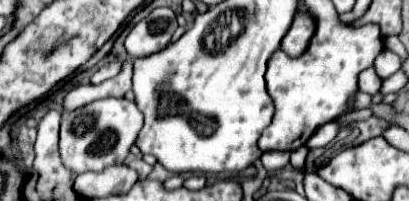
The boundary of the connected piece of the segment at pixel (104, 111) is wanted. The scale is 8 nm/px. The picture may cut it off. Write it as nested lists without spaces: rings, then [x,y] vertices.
[[[103,98],[71,110],[61,118],[59,150],[63,164],[69,166],[73,174],[81,174],[87,170],[99,172],[105,166],[123,164],[141,126],[143,114],[135,106],[135,102],[129,102],[127,98]]]

